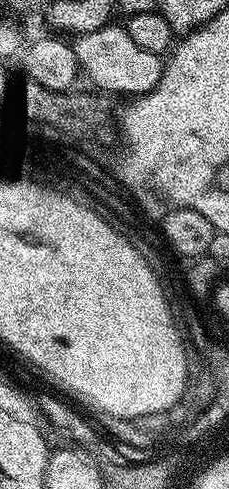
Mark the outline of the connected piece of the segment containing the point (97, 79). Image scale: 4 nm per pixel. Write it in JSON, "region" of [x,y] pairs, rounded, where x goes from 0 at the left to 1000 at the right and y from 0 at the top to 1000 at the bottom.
{"region":[[[472,51],[441,59],[406,59],[406,67],[323,74],[310,98],[345,127],[345,143],[415,178],[472,186],[485,194],[555,194],[603,198],[646,194],[703,166],[716,123],[699,115],[616,100],[616,92],[563,76],[550,53]]]}

